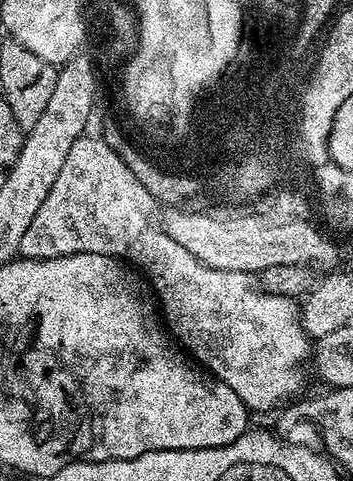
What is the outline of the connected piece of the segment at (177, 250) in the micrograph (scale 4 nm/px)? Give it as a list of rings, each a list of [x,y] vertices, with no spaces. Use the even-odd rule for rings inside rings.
[[[84,134],[79,137],[79,140],[73,142],[72,149],[69,150],[69,156],[65,160],[65,164],[61,168],[56,182],[53,183],[52,189],[49,190],[48,197],[45,198],[45,202],[41,203],[41,208],[37,211],[33,222],[30,223],[29,228],[25,232],[25,236],[21,239],[18,255],[29,260],[48,260],[49,258],[61,258],[62,256],[72,256],[73,254],[105,254],[106,256],[114,256],[126,262],[128,265],[134,266],[149,281],[150,287],[157,297],[157,304],[161,309],[161,316],[165,321],[165,327],[168,333],[170,333],[210,375],[214,376],[216,380],[225,382],[225,386],[229,386],[229,390],[233,390],[233,394],[237,394],[237,398],[241,398],[241,402],[252,413],[267,412],[270,408],[277,407],[278,404],[283,406],[288,402],[294,401],[296,397],[302,393],[299,391],[303,388],[303,368],[299,364],[305,363],[306,360],[308,363],[309,357],[313,352],[312,337],[308,336],[306,330],[303,329],[302,322],[299,321],[300,305],[290,296],[269,294],[256,283],[256,281],[255,284],[251,281],[254,279],[250,272],[217,270],[203,265],[193,254],[189,254],[189,251],[185,250],[184,246],[175,242],[173,238],[169,238],[158,223],[154,224],[154,222],[151,221],[151,212],[147,209],[147,204],[149,204],[149,197],[145,186],[133,176],[132,171],[129,170],[129,167],[121,160],[118,154],[107,146],[105,141],[98,135],[94,134],[94,136],[90,136],[90,134]]]

